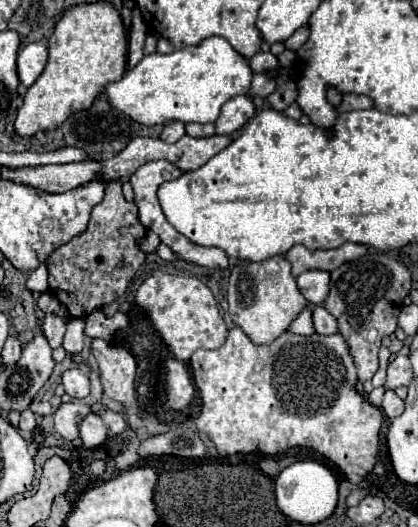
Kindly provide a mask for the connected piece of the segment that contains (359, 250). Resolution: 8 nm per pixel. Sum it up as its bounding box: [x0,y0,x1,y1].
[284,242,366,278]

